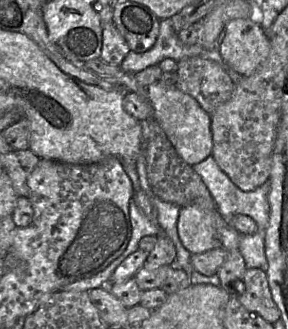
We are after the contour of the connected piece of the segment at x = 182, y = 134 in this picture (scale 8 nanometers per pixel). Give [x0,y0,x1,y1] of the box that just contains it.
[147,82,213,166]

